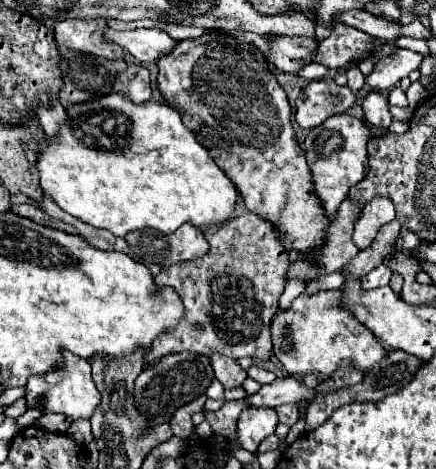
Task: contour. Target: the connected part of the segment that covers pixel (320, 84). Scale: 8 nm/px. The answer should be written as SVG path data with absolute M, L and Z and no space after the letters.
M333 78L309 82L295 100L295 122L301 128L315 128L325 118L343 114L355 104L355 94L347 86L337 86Z

